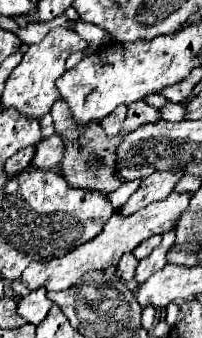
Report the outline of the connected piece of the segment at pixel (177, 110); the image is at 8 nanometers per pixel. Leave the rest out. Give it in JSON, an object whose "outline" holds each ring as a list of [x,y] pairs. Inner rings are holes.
{"outline":[[[167,102],[159,112],[161,112],[163,120],[167,120],[167,122],[183,122],[185,120],[185,104]]]}

